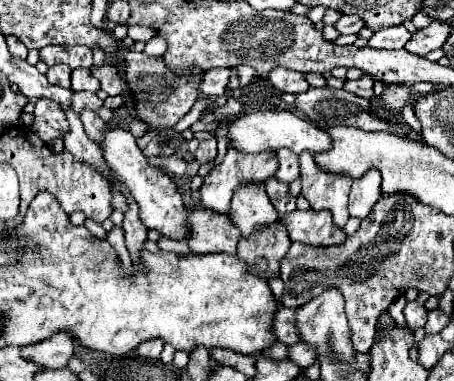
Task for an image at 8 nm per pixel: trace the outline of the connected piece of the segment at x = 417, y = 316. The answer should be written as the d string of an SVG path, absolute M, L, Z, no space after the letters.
M418 301L408 303L406 309L404 309L404 315L406 315L406 325L410 327L410 331L416 331L416 329L424 327L426 321L428 321L428 313L426 313L424 305L420 305Z

